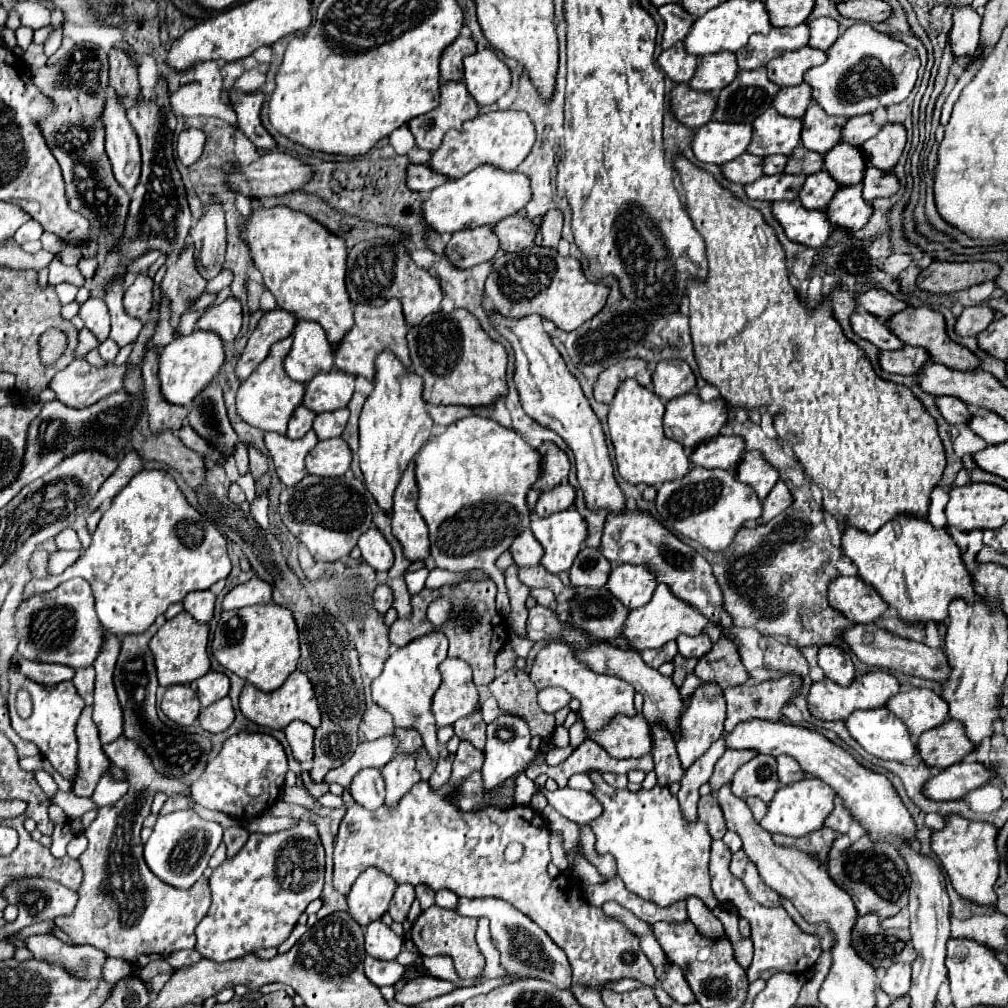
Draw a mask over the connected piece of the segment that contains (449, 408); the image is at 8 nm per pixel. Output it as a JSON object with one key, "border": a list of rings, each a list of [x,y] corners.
{"border":[[[495,403],[491,407],[459,407],[459,405],[427,405],[427,411],[431,415],[431,419],[437,423],[437,425],[451,425],[467,415],[479,415],[479,413],[493,413],[495,411]]]}

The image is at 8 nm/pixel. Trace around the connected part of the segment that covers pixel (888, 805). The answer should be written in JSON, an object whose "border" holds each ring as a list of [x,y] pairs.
{"border":[[[751,719],[739,723],[739,727],[733,729],[733,733],[727,735],[727,747],[729,749],[757,749],[759,753],[767,753],[773,757],[779,755],[791,755],[805,773],[823,779],[827,785],[835,789],[835,793],[843,799],[843,805],[851,811],[851,815],[865,827],[867,835],[879,841],[891,841],[895,837],[903,839],[909,845],[915,845],[915,821],[907,807],[903,805],[903,799],[899,797],[893,783],[883,775],[875,773],[871,769],[865,769],[853,755],[849,755],[843,747],[829,741],[825,735],[817,733],[815,729],[793,725],[793,723],[781,723],[781,721],[765,721],[765,719]]]}

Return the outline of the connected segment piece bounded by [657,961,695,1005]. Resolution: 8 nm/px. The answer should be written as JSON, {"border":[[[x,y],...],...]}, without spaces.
{"border":[[[667,961],[667,971],[665,971],[665,977],[663,981],[657,981],[657,985],[667,991],[679,1005],[685,1005],[685,1003],[691,1003],[695,1001],[693,997],[693,991],[683,975],[683,969],[681,967],[675,967],[675,963]]]}

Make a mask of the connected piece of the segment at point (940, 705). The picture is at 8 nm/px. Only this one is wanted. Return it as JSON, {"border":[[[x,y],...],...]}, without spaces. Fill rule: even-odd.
{"border":[[[911,689],[899,691],[893,699],[889,699],[887,709],[899,715],[913,737],[939,727],[947,721],[947,703],[943,703],[941,695],[931,689]]]}

